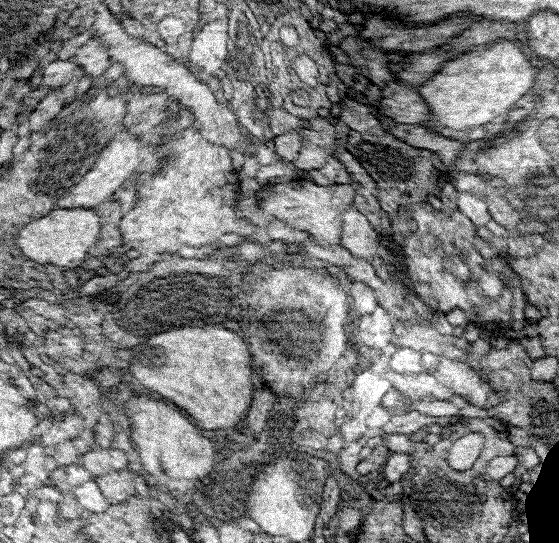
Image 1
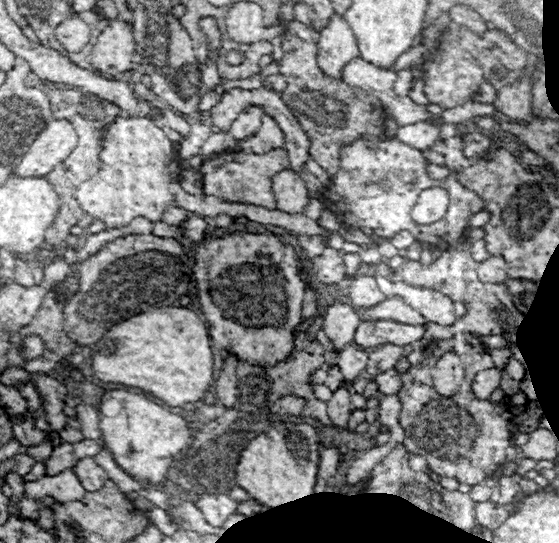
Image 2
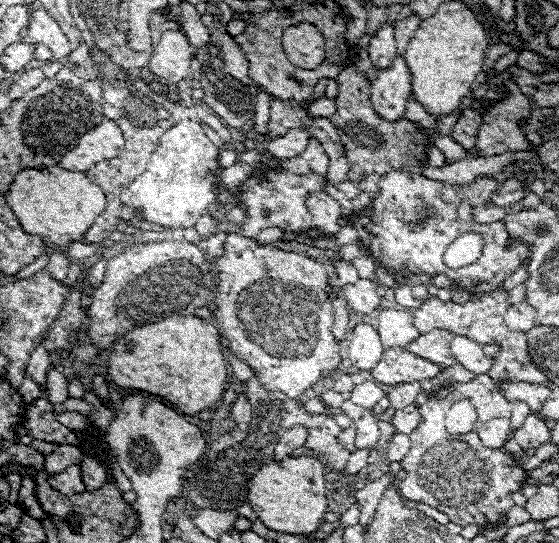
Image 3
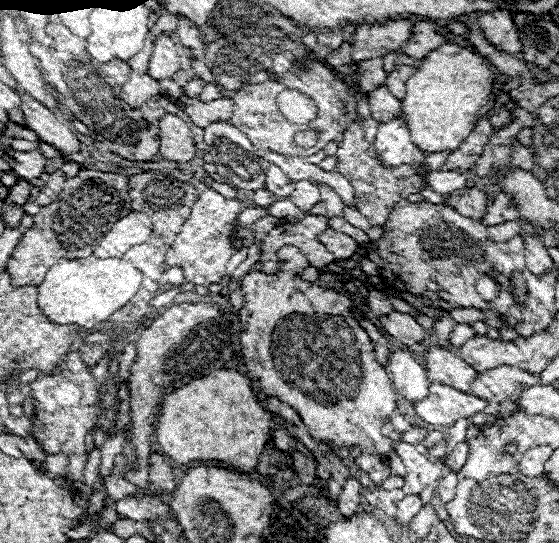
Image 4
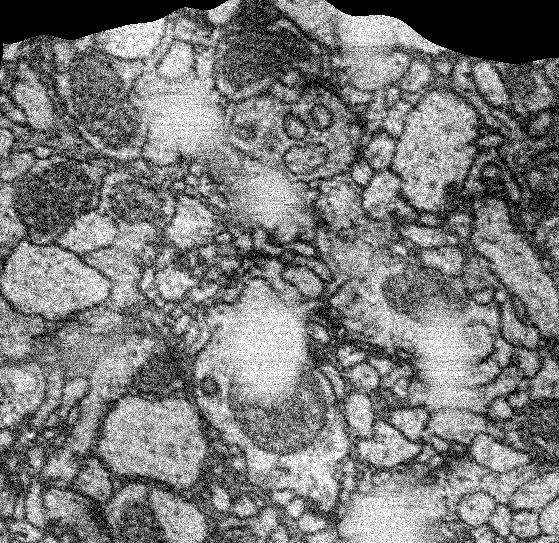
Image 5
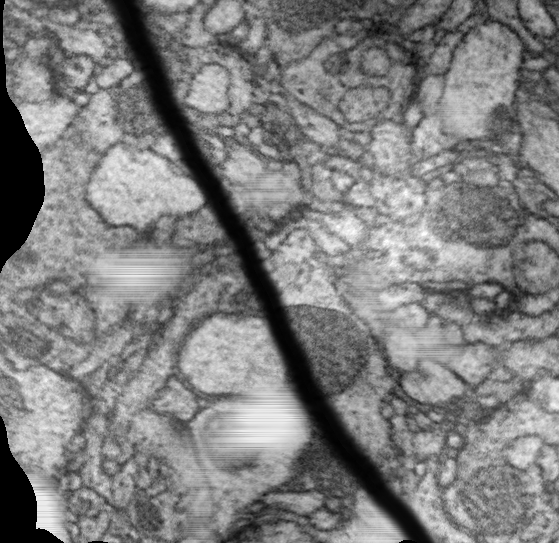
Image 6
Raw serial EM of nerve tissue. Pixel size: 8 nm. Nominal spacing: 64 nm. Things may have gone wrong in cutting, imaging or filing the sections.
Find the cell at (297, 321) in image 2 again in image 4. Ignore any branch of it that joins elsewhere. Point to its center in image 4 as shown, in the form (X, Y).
(297, 339)

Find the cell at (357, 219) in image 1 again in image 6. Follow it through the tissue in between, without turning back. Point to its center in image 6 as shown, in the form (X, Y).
(342, 222)

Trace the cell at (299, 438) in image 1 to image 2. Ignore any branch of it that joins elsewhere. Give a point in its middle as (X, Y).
(287, 407)

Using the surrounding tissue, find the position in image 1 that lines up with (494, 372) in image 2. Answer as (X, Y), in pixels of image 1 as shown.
(510, 459)

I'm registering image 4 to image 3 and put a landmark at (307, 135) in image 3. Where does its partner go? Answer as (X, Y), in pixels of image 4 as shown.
(321, 185)

